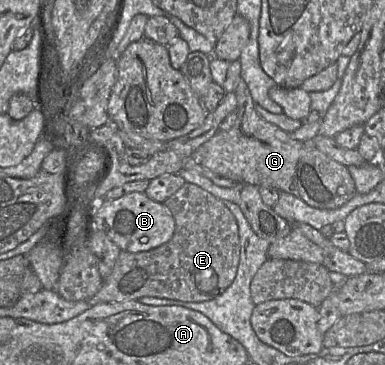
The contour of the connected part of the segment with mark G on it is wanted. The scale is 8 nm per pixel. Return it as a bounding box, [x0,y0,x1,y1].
[192,81,357,209]

